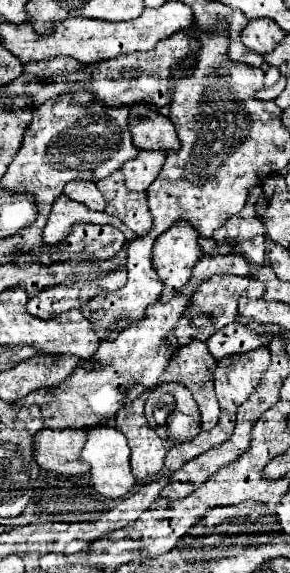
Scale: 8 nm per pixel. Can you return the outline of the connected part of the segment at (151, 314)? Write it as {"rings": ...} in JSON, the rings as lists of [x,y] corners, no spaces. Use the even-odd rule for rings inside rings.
{"rings":[[[229,254],[229,256],[201,256],[199,262],[193,266],[193,274],[167,304],[155,302],[147,306],[147,314],[139,324],[131,324],[123,334],[119,334],[111,342],[101,342],[99,350],[95,352],[95,358],[89,362],[103,362],[99,370],[75,370],[75,378],[67,378],[63,386],[57,386],[55,390],[43,392],[35,390],[35,394],[19,400],[21,406],[39,406],[45,418],[45,426],[51,430],[65,430],[65,428],[87,428],[95,426],[103,420],[115,418],[117,410],[125,406],[127,402],[135,400],[137,396],[151,392],[157,386],[157,378],[165,372],[171,354],[177,350],[173,346],[167,346],[163,338],[177,326],[179,318],[183,318],[183,310],[187,302],[191,300],[191,294],[195,292],[195,286],[203,282],[205,278],[211,278],[213,274],[233,274],[236,276],[248,276],[251,274],[251,264],[241,254]]]}

